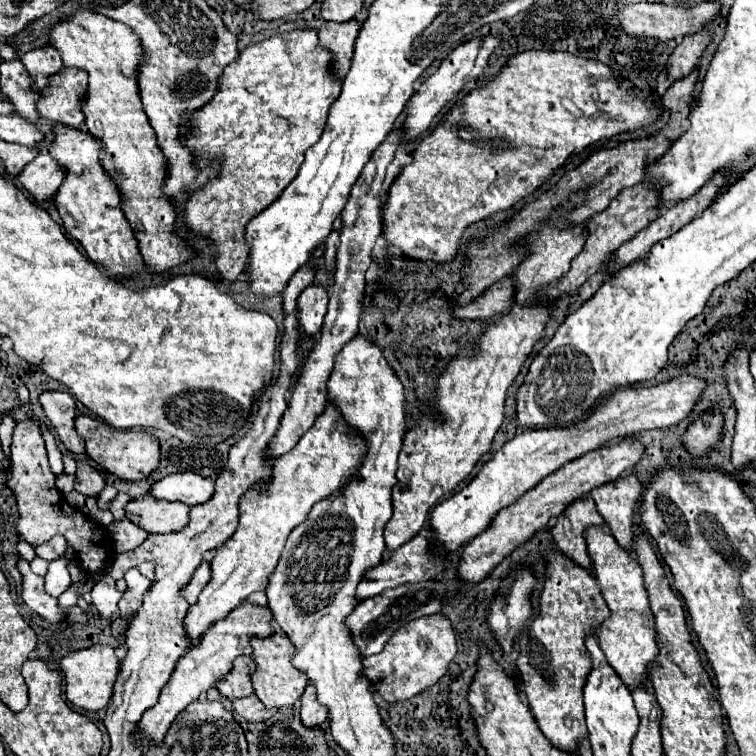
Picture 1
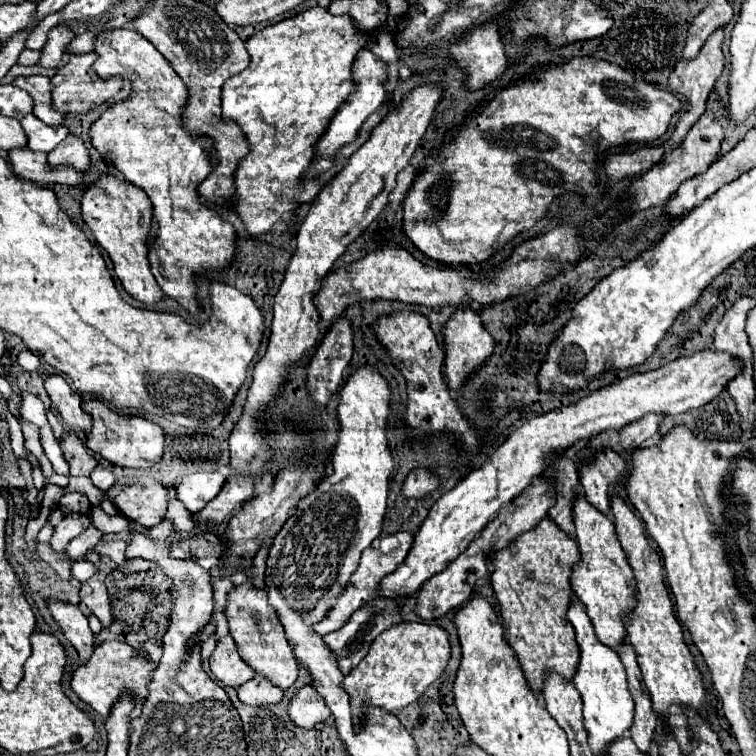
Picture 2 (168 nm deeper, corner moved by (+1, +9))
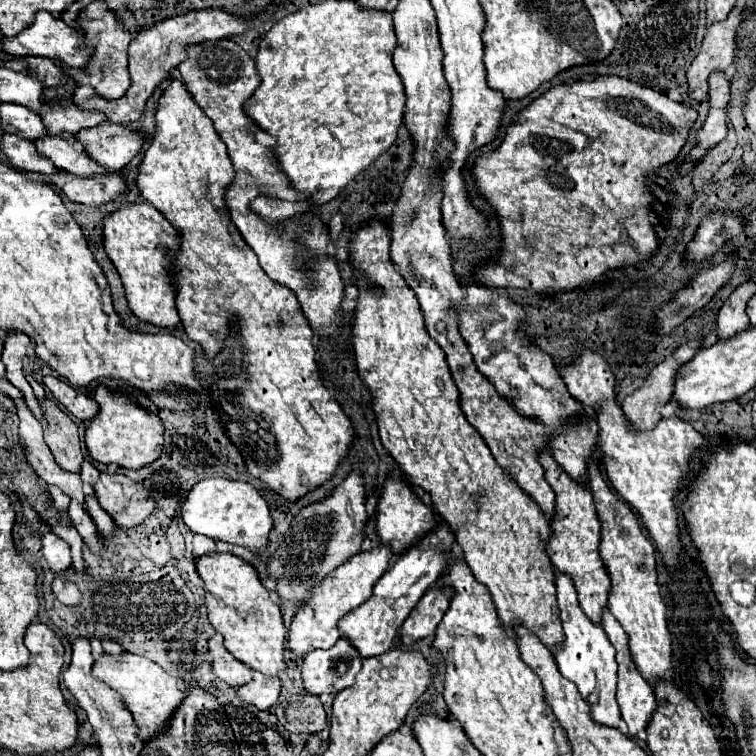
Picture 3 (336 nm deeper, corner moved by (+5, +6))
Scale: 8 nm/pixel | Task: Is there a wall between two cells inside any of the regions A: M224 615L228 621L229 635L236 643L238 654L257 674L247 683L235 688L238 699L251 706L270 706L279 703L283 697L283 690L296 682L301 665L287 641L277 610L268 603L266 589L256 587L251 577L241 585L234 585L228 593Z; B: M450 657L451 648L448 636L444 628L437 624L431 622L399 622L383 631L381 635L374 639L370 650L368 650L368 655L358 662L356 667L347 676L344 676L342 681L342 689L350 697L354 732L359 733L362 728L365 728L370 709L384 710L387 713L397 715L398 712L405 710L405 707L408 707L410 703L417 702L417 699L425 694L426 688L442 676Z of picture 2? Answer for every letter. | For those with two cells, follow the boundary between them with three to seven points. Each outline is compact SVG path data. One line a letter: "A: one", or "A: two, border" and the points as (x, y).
A: two, border (256, 673), (261, 672), (271, 682), (283, 689)
B: one

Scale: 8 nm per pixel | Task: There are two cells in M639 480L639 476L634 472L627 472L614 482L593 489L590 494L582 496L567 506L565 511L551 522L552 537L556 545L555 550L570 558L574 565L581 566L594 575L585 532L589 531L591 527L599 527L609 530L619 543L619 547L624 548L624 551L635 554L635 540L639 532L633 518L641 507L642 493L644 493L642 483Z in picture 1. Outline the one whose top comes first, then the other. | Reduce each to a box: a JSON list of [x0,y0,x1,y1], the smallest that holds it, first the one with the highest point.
[[590,472,644,554],[551,494,608,575]]

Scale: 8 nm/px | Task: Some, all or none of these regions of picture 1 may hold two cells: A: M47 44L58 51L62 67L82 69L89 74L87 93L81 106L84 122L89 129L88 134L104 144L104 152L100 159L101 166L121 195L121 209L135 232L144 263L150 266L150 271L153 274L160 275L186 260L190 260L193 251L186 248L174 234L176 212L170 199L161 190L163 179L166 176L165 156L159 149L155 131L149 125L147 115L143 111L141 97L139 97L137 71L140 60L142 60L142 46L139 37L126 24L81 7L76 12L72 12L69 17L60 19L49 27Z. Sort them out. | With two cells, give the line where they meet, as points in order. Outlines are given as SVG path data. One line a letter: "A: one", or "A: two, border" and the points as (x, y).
A: one

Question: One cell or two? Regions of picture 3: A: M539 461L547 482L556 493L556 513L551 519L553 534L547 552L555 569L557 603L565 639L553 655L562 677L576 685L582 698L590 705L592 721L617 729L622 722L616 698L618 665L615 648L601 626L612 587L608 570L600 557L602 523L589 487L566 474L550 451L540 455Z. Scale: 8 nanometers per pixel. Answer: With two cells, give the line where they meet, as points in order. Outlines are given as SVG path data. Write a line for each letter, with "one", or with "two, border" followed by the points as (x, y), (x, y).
A: two, border (555, 571), (565, 573), (569, 577), (574, 586), (579, 607), (589, 619), (600, 625)

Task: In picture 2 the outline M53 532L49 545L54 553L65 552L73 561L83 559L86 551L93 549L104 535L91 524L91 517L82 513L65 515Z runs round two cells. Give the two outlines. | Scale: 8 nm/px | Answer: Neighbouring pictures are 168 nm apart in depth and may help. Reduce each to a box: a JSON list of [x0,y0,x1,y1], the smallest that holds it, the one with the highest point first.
[[49,513,91,553],[65,524,104,561]]

